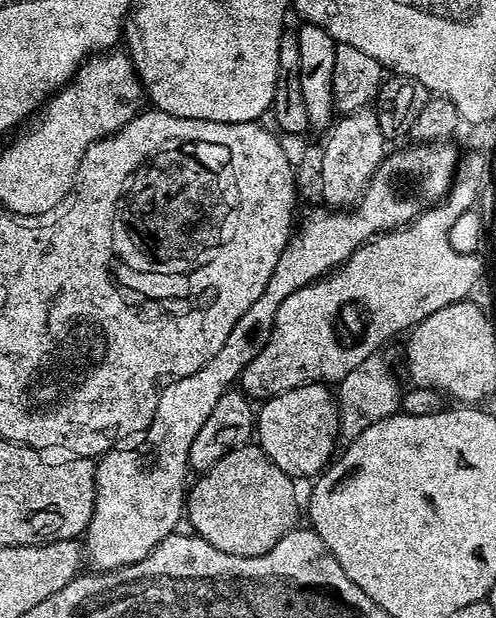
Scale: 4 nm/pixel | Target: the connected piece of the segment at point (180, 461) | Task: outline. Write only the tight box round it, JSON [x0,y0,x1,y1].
[85,141,461,571]

